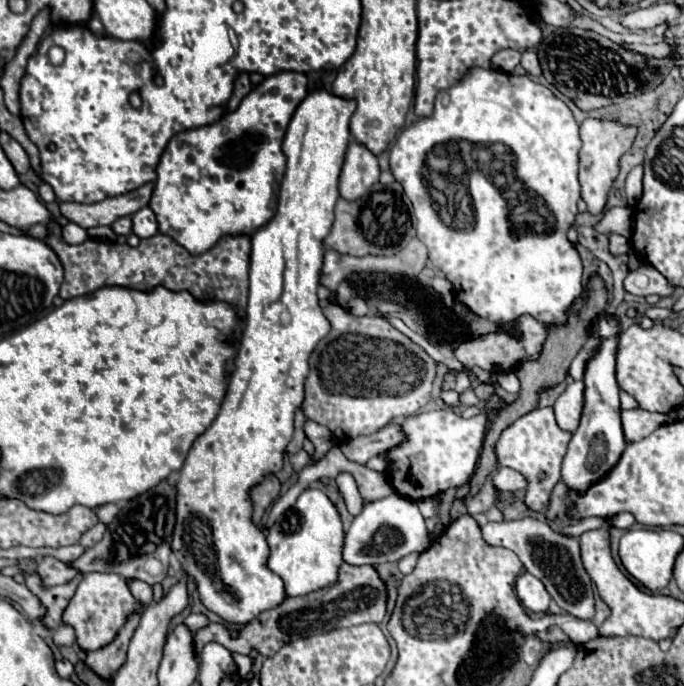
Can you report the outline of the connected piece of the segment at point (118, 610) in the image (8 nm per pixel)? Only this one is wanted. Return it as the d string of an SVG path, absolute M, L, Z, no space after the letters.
M89 573L81 579L73 599L69 601L69 605L63 613L63 623L71 625L75 629L79 647L85 653L89 653L93 649L101 649L101 645L109 645L109 641L113 641L113 637L117 637L117 629L121 629L121 625L125 625L125 617L129 617L129 613L133 613L133 609L137 609L137 613L139 613L143 609L143 605L131 595L127 581L121 575Z

